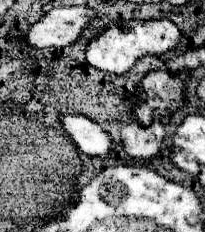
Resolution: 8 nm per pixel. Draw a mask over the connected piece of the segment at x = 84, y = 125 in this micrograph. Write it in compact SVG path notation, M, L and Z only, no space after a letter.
M65 114L61 116L61 122L83 154L93 158L107 158L113 152L115 148L113 138L97 122L89 120L87 116Z

